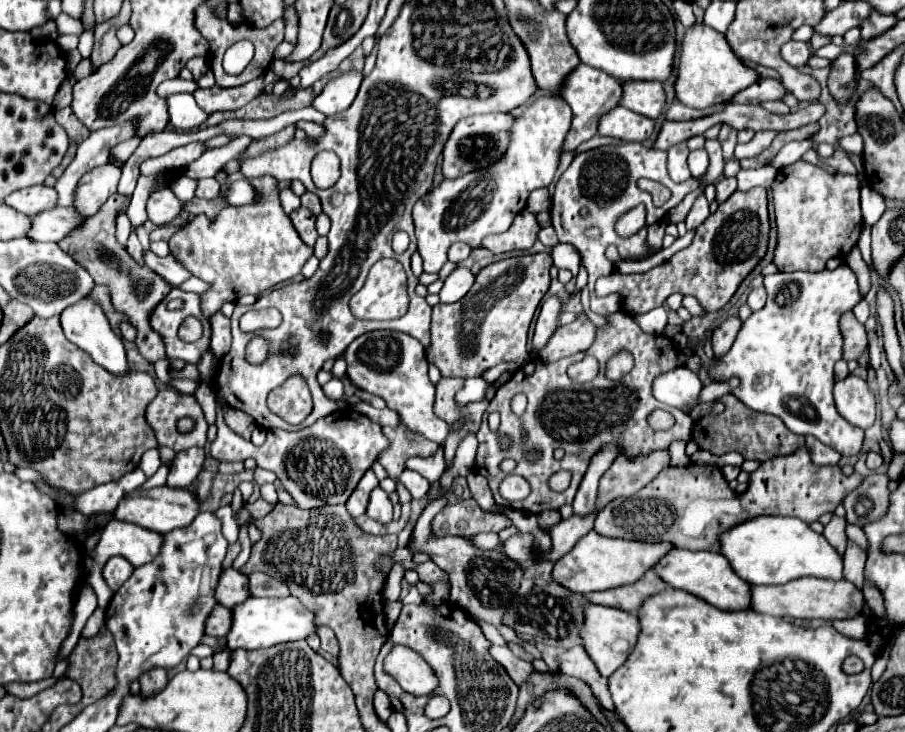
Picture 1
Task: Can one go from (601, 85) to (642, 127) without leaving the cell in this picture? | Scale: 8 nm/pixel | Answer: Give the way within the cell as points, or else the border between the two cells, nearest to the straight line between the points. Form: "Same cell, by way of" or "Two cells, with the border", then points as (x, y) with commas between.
Two cells, with the border (598, 134), (599, 121), (603, 118), (603, 115), (620, 106)

